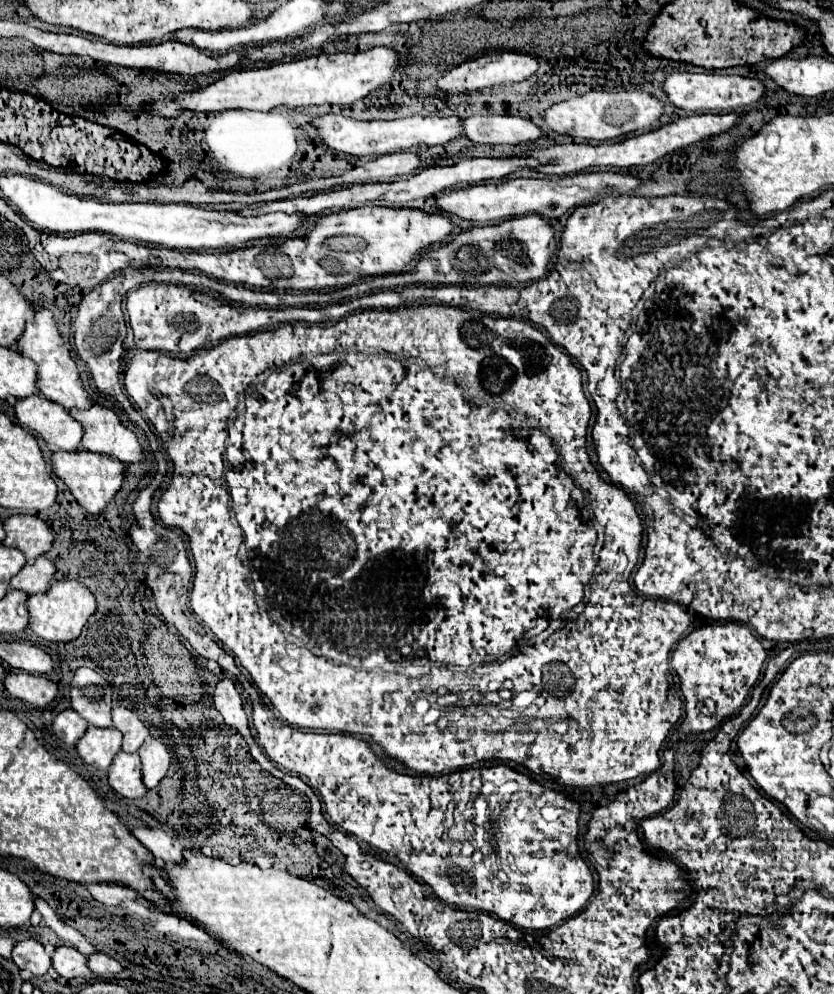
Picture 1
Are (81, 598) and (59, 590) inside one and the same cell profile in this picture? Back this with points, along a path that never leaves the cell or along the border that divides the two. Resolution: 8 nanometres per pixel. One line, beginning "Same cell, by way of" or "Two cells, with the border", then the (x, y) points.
Same cell, by way of (70, 594)

